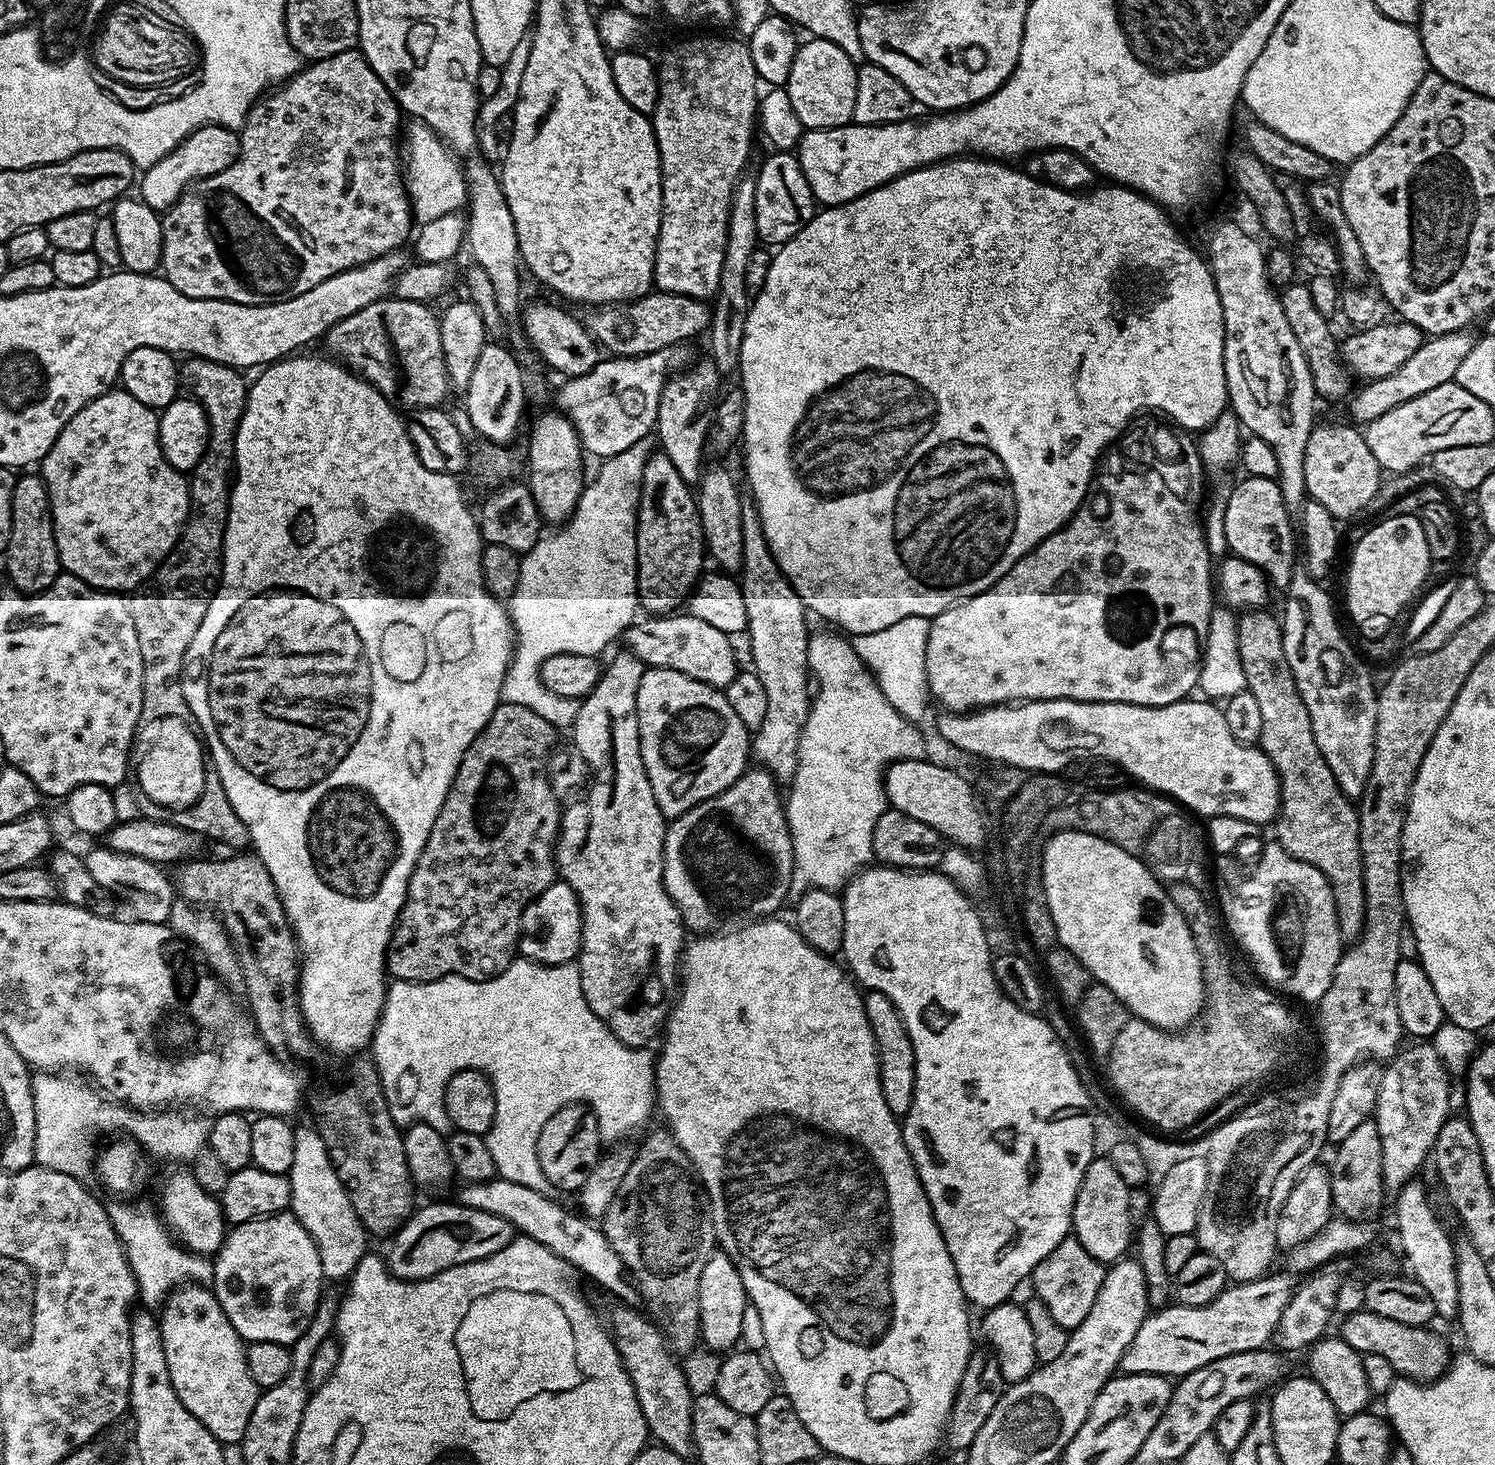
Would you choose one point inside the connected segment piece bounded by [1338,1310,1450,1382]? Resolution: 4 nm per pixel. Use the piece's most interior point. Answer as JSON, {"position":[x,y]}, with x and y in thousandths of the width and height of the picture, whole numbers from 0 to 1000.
{"position":[947,924]}

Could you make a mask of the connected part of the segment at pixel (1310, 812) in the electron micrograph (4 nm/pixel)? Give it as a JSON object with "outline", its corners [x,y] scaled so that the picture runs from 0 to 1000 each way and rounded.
{"outline":[[[835,416],[827,423],[828,444],[833,457],[834,472],[839,474],[844,487],[842,510],[849,517],[856,532],[856,553],[854,555],[853,573],[866,586],[882,591],[891,603],[895,624],[895,635],[900,643],[910,641],[912,635],[914,608],[911,605],[911,586],[908,569],[908,549],[892,534],[892,528],[887,523],[882,506],[879,506],[879,496],[876,496],[876,485],[871,479],[871,474],[866,466],[863,452],[860,452],[859,430],[848,416]]]}

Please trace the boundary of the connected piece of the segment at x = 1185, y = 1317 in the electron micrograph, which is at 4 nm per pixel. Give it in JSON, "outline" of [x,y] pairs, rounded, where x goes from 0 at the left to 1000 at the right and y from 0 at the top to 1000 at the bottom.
{"outline":[[[858,868],[852,871],[846,870],[841,874],[825,876],[819,879],[817,883],[815,883],[815,886],[812,886],[812,889],[809,889],[807,891],[799,893],[785,889],[783,891],[774,892],[766,900],[764,905],[761,905],[761,911],[759,911],[759,916],[756,916],[753,924],[751,924],[748,936],[753,939],[769,938],[770,939],[789,941],[809,930],[815,930],[815,927],[845,921],[853,913],[855,900],[858,900],[858,894],[860,894],[860,889],[863,889],[868,876],[868,872],[864,868]]]}

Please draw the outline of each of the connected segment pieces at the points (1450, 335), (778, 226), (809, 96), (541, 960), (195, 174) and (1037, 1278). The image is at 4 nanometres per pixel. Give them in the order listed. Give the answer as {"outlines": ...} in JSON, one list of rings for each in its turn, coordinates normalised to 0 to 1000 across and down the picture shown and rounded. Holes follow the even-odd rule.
{"outlines":[[[[977,225],[976,227],[968,227],[964,229],[959,229],[953,231],[953,234],[948,236],[948,239],[946,239],[946,242],[943,242],[943,244],[940,247],[938,247],[938,250],[935,250],[935,253],[932,253],[932,255],[927,255],[927,258],[922,258],[910,261],[910,266],[905,267],[901,271],[902,276],[901,286],[907,291],[914,291],[919,285],[922,285],[924,283],[927,283],[931,278],[938,277],[938,274],[943,274],[943,272],[948,272],[948,269],[954,269],[954,266],[959,266],[961,263],[965,262],[971,262],[975,255],[975,249],[981,244],[981,242],[983,242],[983,239],[987,235],[988,230],[984,229],[984,226]]],[[[519,102],[511,109],[508,117],[505,118],[506,129],[504,130],[504,149],[507,152],[508,167],[521,168],[528,165],[542,152],[547,144],[547,137],[536,119],[534,106],[527,102]],[[516,167],[516,167],[514,167]]],[[[545,26],[538,28],[532,33],[531,45],[528,45],[528,53],[526,58],[531,78],[534,78],[540,89],[562,87],[570,81],[573,44],[558,29]]],[[[373,602],[367,605],[359,614],[352,618],[348,627],[346,650],[358,658],[382,658],[388,652],[389,627],[388,616],[381,605]]],[[[145,85],[135,86],[128,90],[116,104],[111,105],[111,108],[103,111],[103,113],[96,115],[92,123],[93,136],[104,145],[109,145],[121,134],[126,126],[151,116],[157,111],[160,104],[161,94],[156,88],[149,87]]],[[[714,843],[706,853],[690,868],[689,877],[692,887],[697,888],[700,894],[708,902],[708,905],[715,908],[722,905],[724,900],[729,897],[729,891],[732,891],[732,886],[734,886],[734,881],[737,881],[737,875],[740,866],[736,861],[732,860],[721,848],[719,843]]]]}

